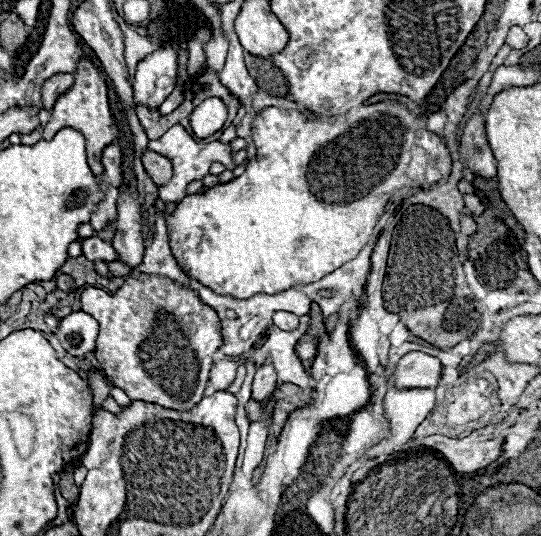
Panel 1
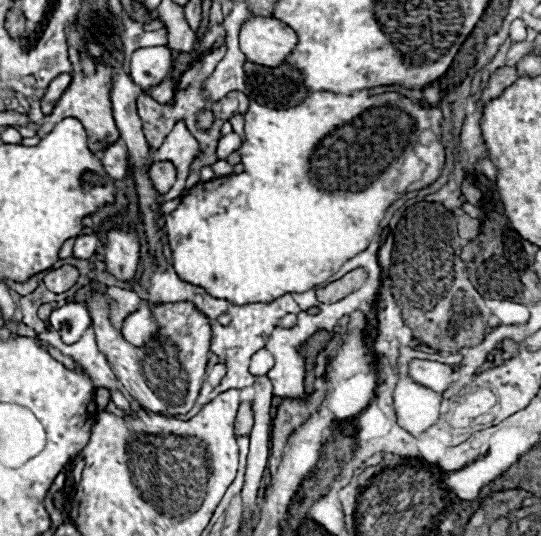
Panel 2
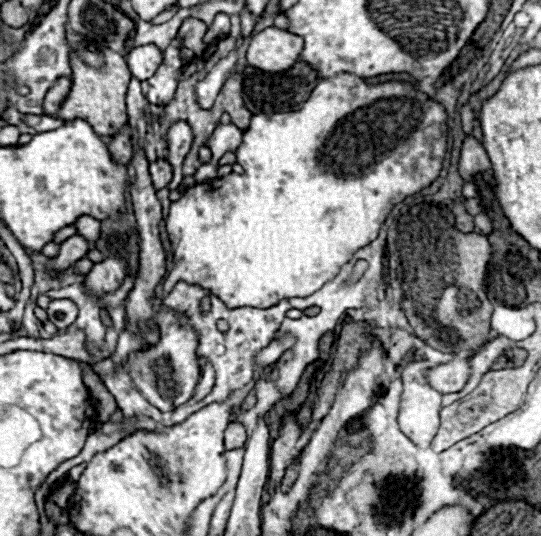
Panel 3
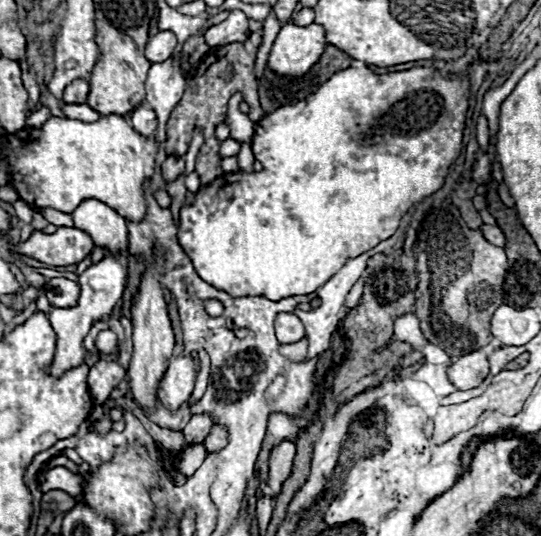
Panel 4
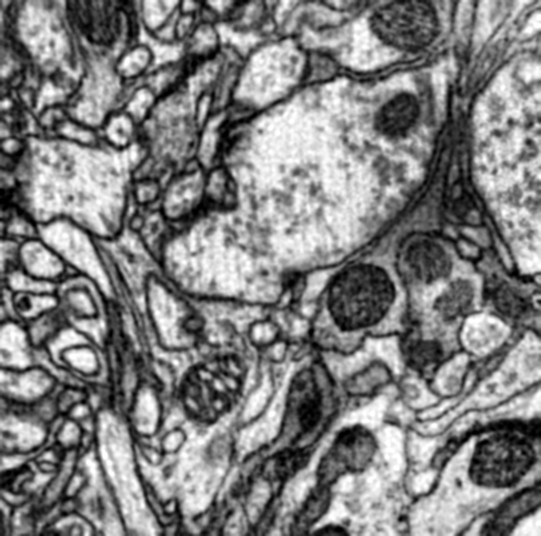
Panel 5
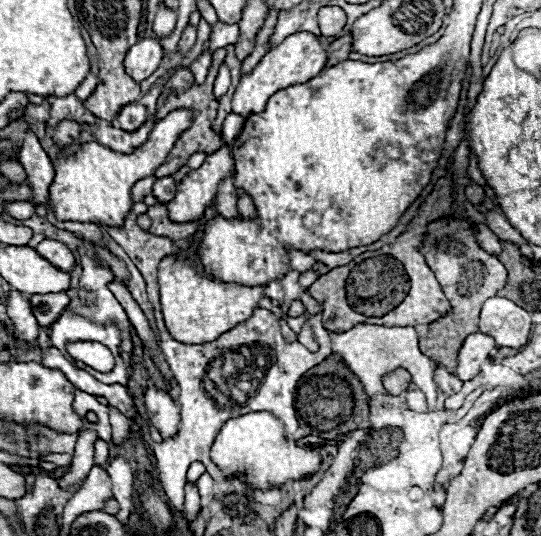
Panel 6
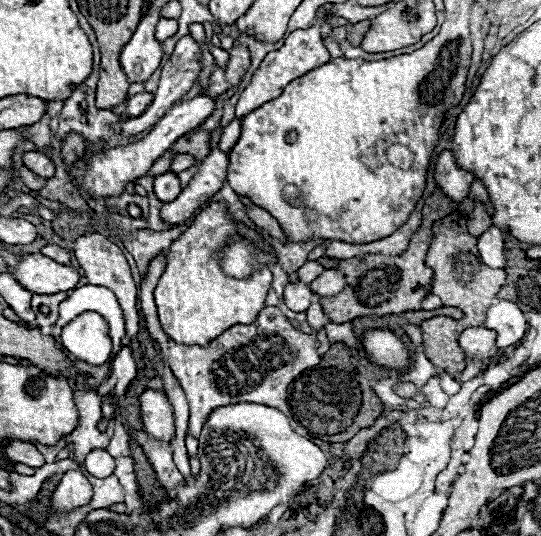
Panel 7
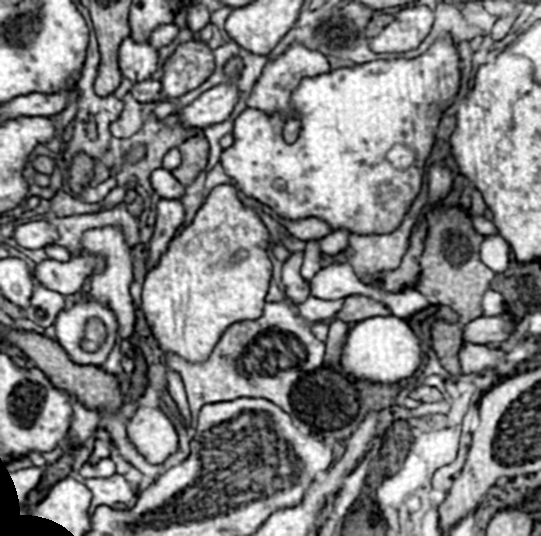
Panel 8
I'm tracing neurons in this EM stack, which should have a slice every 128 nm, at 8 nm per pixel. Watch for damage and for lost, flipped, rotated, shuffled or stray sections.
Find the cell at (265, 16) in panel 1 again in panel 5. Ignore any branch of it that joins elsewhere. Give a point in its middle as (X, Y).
(273, 71)

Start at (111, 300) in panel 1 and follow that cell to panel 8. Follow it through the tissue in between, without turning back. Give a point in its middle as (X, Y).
(150, 429)

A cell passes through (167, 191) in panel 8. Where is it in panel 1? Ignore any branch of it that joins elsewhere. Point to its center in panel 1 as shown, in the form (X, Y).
(160, 169)

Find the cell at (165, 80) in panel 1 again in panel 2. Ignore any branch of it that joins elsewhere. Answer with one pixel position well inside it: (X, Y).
(150, 66)

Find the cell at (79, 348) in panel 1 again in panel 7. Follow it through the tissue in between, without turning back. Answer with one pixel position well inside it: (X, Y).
(47, 309)

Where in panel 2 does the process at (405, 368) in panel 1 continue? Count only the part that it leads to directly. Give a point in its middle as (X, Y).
(436, 376)

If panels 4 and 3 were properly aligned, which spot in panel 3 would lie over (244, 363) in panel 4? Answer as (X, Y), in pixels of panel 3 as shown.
(238, 372)

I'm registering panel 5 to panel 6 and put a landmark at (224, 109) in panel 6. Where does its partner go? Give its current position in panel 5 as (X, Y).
(213, 113)

